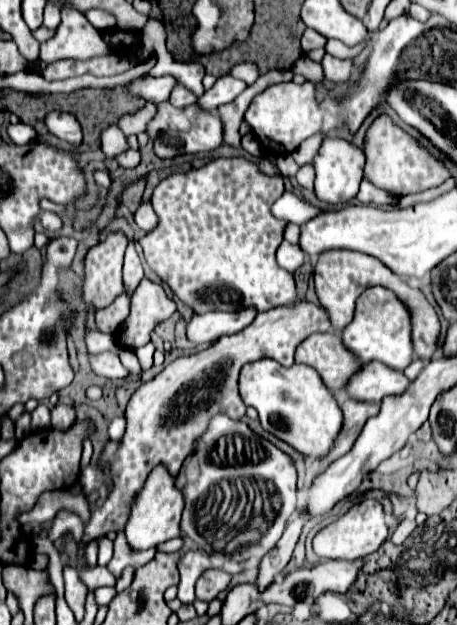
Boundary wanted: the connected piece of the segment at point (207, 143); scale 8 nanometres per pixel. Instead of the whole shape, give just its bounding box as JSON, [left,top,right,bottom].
[146,102,222,158]

